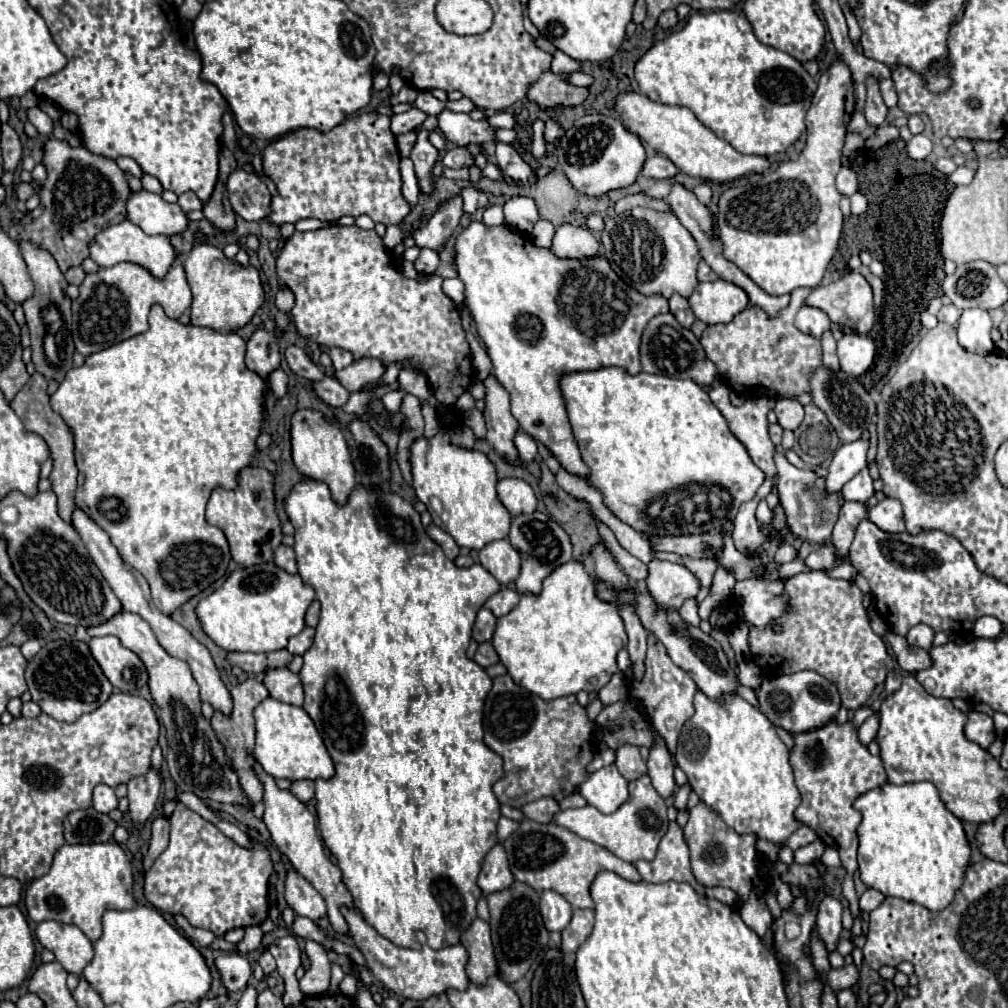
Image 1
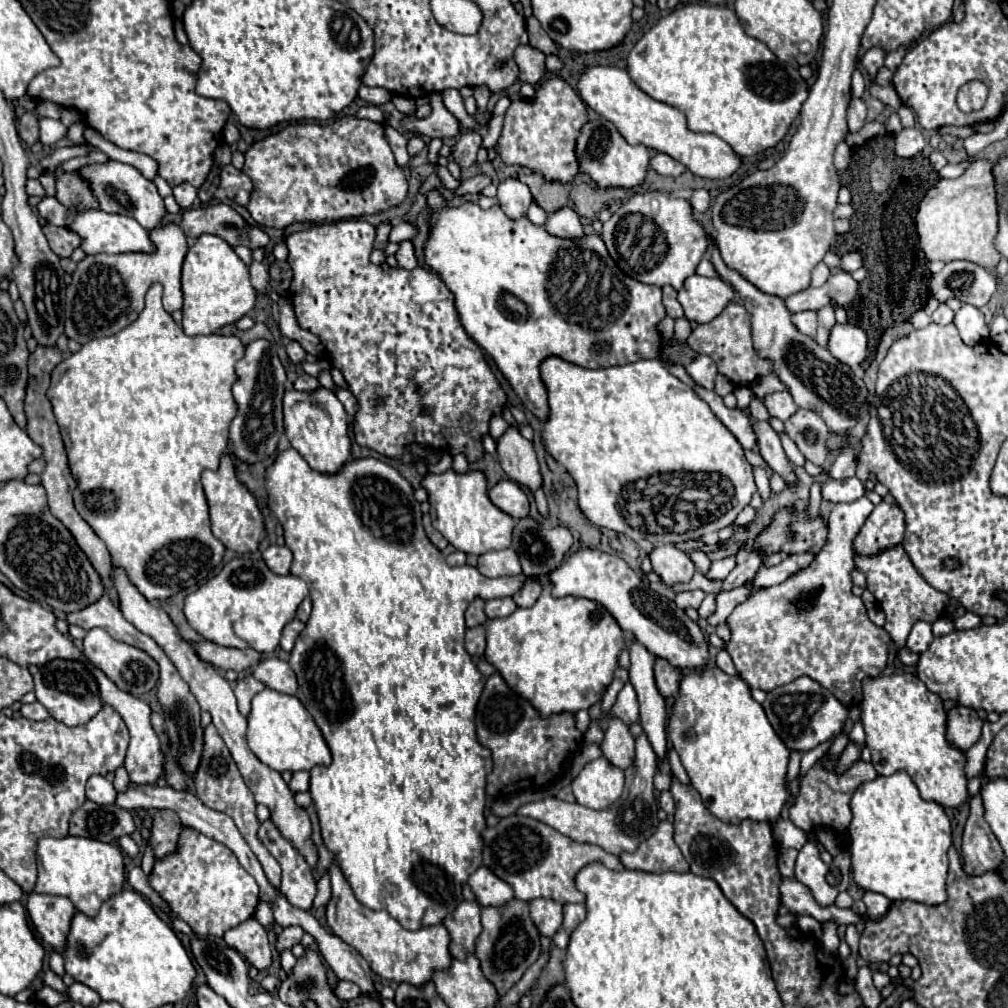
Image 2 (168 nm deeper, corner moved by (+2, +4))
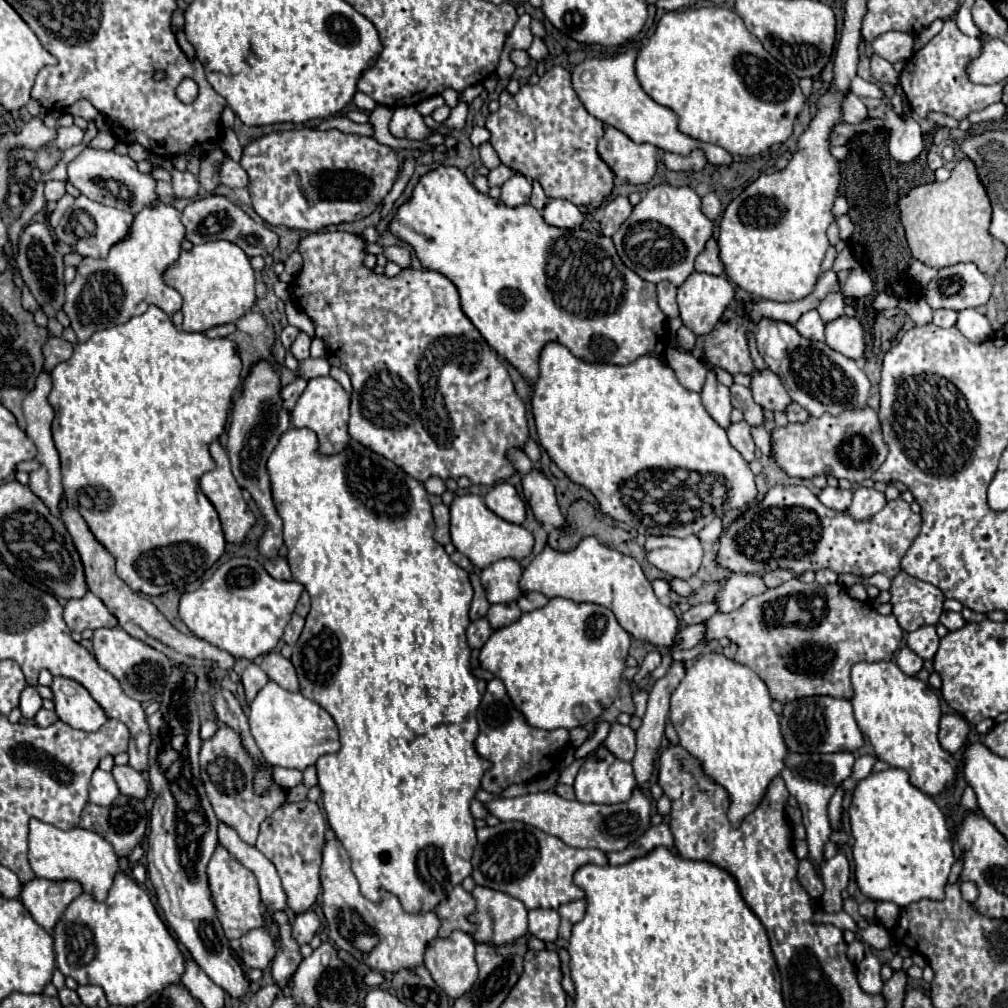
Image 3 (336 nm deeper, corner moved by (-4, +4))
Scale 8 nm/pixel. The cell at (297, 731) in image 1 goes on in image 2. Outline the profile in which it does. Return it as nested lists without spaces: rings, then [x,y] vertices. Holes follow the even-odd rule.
[[[264,688],[252,700],[252,710],[248,714],[246,740],[250,750],[258,756],[258,760],[274,768],[276,772],[310,770],[318,764],[328,766],[332,762],[324,736],[320,728],[316,726],[314,718],[302,706],[302,702],[296,696],[288,696],[270,688]]]

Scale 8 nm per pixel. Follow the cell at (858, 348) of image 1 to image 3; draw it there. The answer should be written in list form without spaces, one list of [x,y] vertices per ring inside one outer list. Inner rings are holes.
[[[848,316],[836,318],[832,324],[826,324],[826,344],[852,360],[864,358],[866,336],[862,324]]]

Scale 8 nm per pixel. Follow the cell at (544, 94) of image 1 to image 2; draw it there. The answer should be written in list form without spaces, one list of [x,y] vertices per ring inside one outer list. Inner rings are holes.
[[[518,46],[514,50],[514,62],[518,64],[520,70],[520,80],[528,82],[528,84],[538,84],[546,72],[544,66],[544,54],[540,50],[534,50],[532,46]]]

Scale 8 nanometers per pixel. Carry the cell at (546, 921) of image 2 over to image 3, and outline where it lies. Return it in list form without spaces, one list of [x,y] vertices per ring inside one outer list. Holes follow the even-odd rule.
[[[536,908],[528,912],[528,930],[532,936],[544,940],[544,942],[556,942],[558,938],[558,926],[560,926],[560,914],[550,908]]]

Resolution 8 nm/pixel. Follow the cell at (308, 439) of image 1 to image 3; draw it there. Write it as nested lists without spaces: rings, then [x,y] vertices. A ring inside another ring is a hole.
[[[330,376],[312,378],[292,410],[292,426],[314,430],[318,436],[318,452],[324,456],[334,456],[342,452],[350,440],[348,410],[350,410],[350,396],[344,392],[344,388],[334,378]]]

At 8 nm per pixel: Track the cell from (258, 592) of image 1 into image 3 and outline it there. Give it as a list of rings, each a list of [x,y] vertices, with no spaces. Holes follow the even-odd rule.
[[[230,558],[198,590],[184,594],[178,610],[194,636],[236,658],[256,658],[276,648],[302,592],[302,584],[274,580],[254,558]]]

